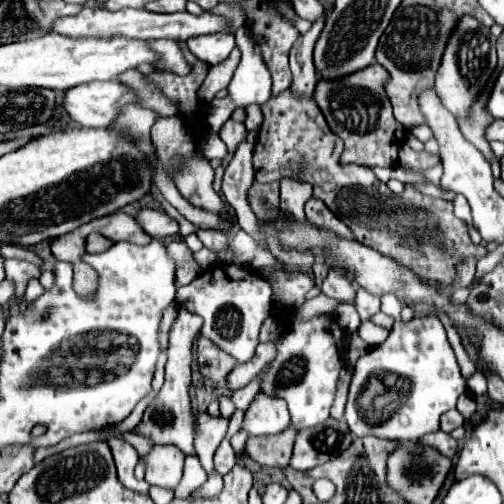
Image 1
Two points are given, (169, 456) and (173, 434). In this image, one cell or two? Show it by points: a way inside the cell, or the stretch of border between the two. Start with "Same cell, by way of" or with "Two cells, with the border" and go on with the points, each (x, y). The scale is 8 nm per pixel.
Two cells, with the border (156, 445), (171, 445), (177, 447), (186, 456)

